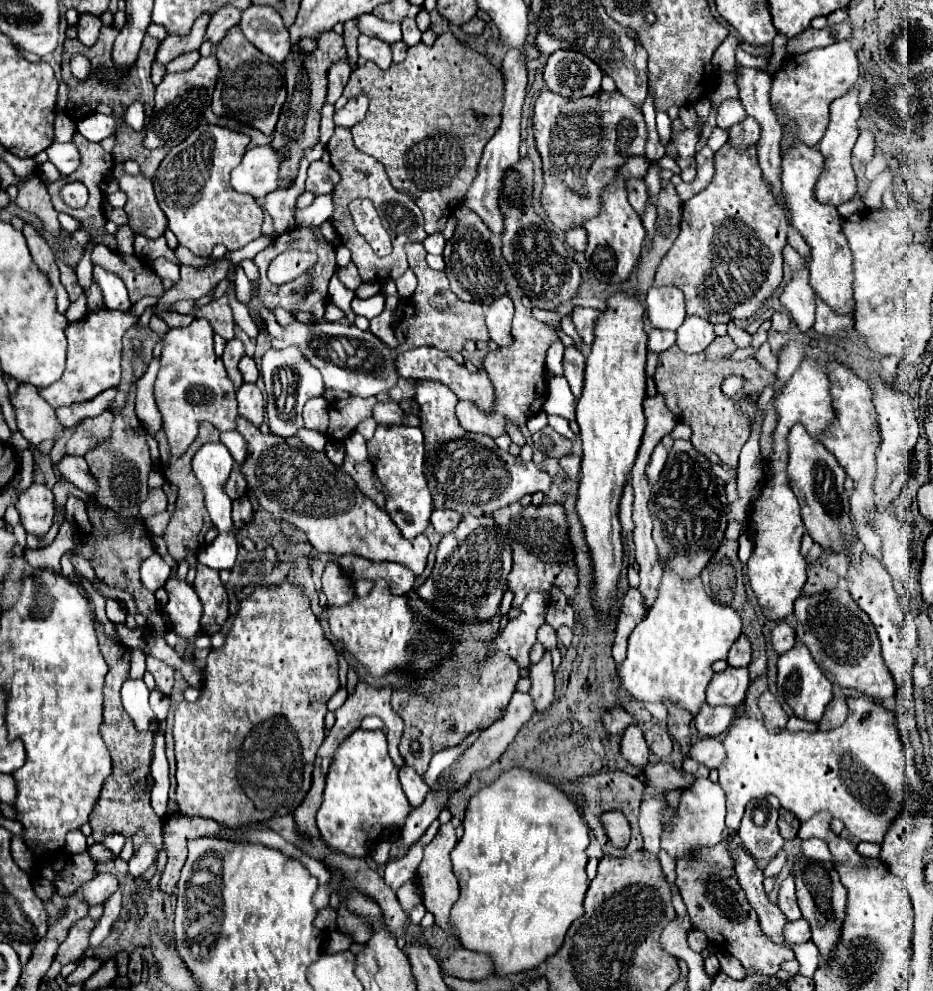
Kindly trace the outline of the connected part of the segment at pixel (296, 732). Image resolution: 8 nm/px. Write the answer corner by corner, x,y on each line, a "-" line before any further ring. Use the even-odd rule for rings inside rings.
286,578
278,588
262,588
258,586
252,596
244,598
240,602
240,610
238,616
234,618
234,626
228,632
226,644
222,648
216,648
210,652
208,660
206,660
206,668
204,668
204,684
200,690
200,700
196,702
186,702
182,700
176,708
174,714
174,740
176,740
176,760
178,760
178,768
176,768
176,804
180,808
180,814
186,816
202,816
202,818
210,818
216,820
220,824
226,824
230,828
240,828
240,826
250,826
250,824
258,824
258,822
266,822
272,816
284,816
284,814
292,814
298,804
304,800
310,784
312,784
312,768
314,768
314,758
318,748
324,742
324,716
326,716
326,702
330,700
330,696
340,688
340,680
338,680
338,656
336,650
332,646
332,642
324,636
324,630
320,628
318,618
314,616
314,612
310,610
310,600
308,596
290,582
290,578
-
254,730
254,762
246,762
248,756
252,754
252,744
248,744
250,736

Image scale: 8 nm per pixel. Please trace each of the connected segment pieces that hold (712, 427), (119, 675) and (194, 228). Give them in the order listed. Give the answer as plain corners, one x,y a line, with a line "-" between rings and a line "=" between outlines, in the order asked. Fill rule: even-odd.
728,336
716,337
715,340
700,354
686,354
680,348
672,346
666,352
658,354
654,382
658,394
664,394
668,408
678,416
678,420
688,422
692,426
692,444
700,454
716,454
722,464
736,468
738,454
746,444
750,430
740,414
736,412
736,404
748,392
762,392
766,384
774,384
776,376
772,376
766,368
762,368
756,358
748,358
742,364
734,364
724,356
736,351
732,339
-
728,376
742,376
746,390
740,390
736,396
726,396
722,392
722,382
=
94,618
94,624
96,624
98,642
100,642
100,652
108,664
108,674
104,682
104,714
102,714
104,718
102,718
100,734
112,756
112,774
104,782
100,798
90,816
92,838
100,842
108,834
122,834
124,838
132,838
134,852
144,842
150,840
156,848
156,860
158,860
158,852
162,850
162,836
160,836
162,818
156,816
150,806
150,790
154,786
154,780
150,774
154,742
152,742
152,736
140,736
140,732
132,728
132,720
124,712
122,700
120,700
120,686
130,678
130,652
126,646
122,646
120,642
104,634
104,626
98,622
98,618
-
142,752
144,752
144,760
142,760
=
200,124
188,140
170,148
156,172
154,192
168,218
168,228
176,234
180,246
186,246
196,256
210,256
216,244
238,250
260,238
264,210
254,196
240,194
230,184
230,172
240,164
248,144
250,136
244,132

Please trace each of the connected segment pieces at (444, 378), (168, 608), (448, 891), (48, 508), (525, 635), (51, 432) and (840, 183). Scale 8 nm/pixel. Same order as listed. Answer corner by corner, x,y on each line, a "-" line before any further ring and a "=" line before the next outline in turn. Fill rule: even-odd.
420,346
420,348
414,348
414,350
408,350
408,352
400,352
396,354
396,370
402,378
414,378
414,380
422,380
422,378
430,378
430,380
440,380
444,384
448,384
452,390
456,390
456,396
460,400
470,400
476,404
478,410
484,410
484,412
490,412
492,406
494,406
494,386
488,378
488,374
484,370
478,370
478,372
470,372
466,366
458,364
456,360
448,358
446,352
440,352
438,348
432,348
432,346
=
176,574
168,578
164,584
168,592
168,604
164,606
164,616
178,636
196,638
200,632
200,616
202,602
194,590
194,586
186,578
178,578
=
450,822
442,824
438,834
434,836
434,840
424,846
424,858
422,858
422,864
418,866
418,880
424,886
424,906
426,906
426,910
430,910
436,916
436,924
448,934
448,938
454,938
450,924
448,924
448,916
450,916
452,904
456,902
456,896
460,892
458,880
452,872
452,862
450,862
450,852
456,846
456,842
458,842
458,838
456,838
454,826
=
34,482
26,492
20,494
16,508
28,534
44,536
50,530
54,522
54,496
46,484
=
528,594
520,606
520,614
508,620
504,632
492,642
504,654
516,660
520,668
528,668
530,648
536,642
536,630
544,624
548,602
540,594
=
18,384
18,390
10,394
10,404
16,412
18,430
30,444
40,444
48,438
60,438
66,432
66,428
58,424
52,406
32,384
=
856,86
854,92
848,92
848,96
842,96
840,100
832,102
830,122
828,122
824,138
818,144
818,150
824,156
824,170
814,184
814,196
822,204
840,206
842,202
850,200
856,194
856,178
852,172
850,156
852,156
852,148
856,144
856,138
860,134
858,126
856,126
858,118
860,118
860,106
858,106
858,86

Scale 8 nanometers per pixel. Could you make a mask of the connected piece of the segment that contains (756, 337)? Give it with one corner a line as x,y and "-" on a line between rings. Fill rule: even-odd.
770,320
768,322
764,322
760,328
758,328
758,332
756,334
752,334
752,342
750,342
750,348
760,348
764,342
766,342
766,332
770,330

